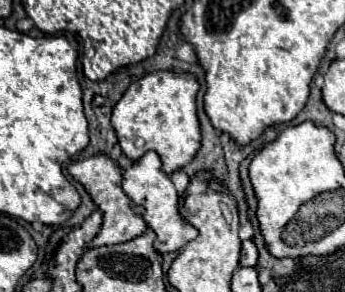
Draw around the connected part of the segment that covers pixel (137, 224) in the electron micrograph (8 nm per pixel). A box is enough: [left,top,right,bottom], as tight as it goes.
[69,155,147,247]

